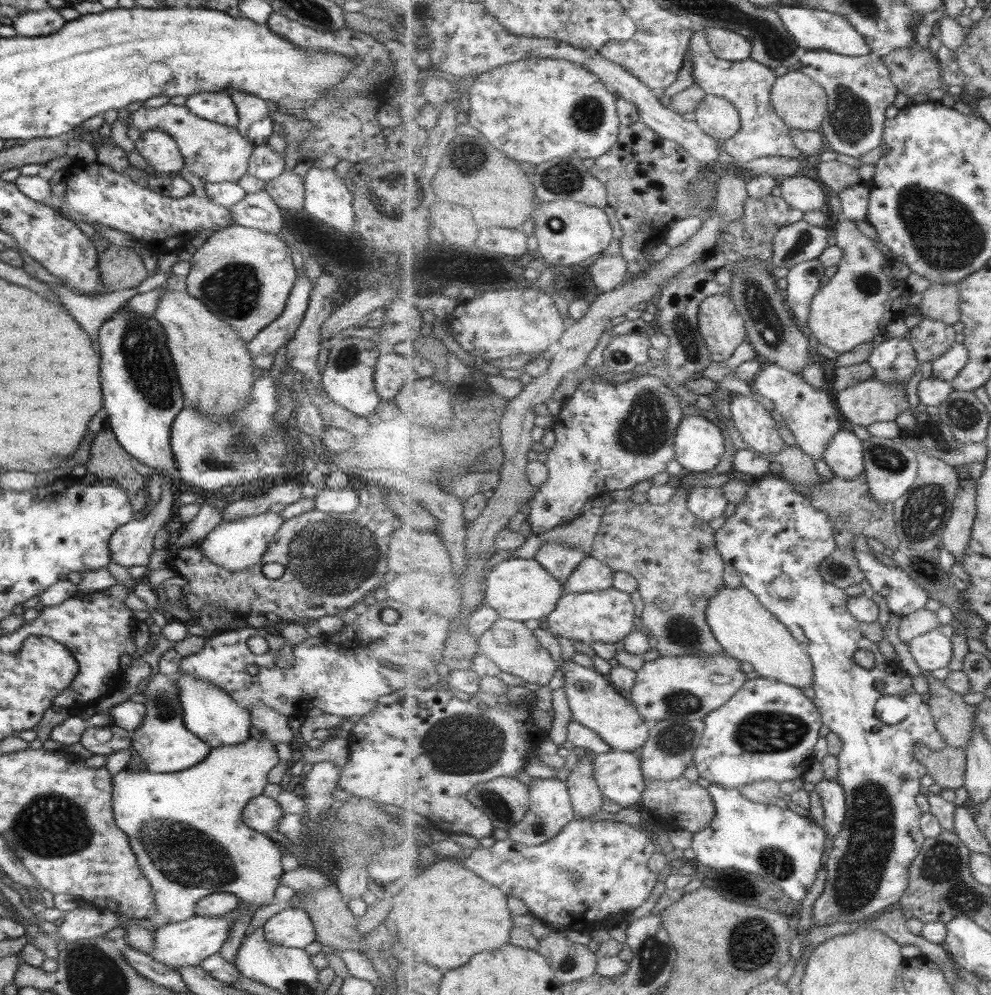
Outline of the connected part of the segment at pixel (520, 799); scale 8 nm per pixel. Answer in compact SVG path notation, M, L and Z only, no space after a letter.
M503 776L478 784L468 799L482 810L497 829L509 831L530 809L530 788L515 777Z

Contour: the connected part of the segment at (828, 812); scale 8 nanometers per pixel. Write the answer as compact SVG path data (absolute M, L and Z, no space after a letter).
M824 778L815 784L817 792L822 796L825 816L822 825L833 840L841 832L848 804L846 803L845 788L838 780Z

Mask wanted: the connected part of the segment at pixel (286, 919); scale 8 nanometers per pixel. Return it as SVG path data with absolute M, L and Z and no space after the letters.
M287 908L273 914L263 926L263 939L269 945L278 945L284 948L304 949L315 941L313 923L305 910L301 908Z

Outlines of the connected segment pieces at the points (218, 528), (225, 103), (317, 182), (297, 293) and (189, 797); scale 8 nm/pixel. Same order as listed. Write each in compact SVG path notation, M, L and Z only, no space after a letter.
M266 511L255 516L237 517L236 519L221 519L199 543L201 552L211 564L229 570L229 572L243 572L253 564L259 564L259 557L266 546L273 540L273 535L284 523L283 517L275 512Z
M201 92L186 98L188 111L203 120L235 127L238 121L237 109L229 95Z
M310 167L303 180L304 201L302 208L305 209L309 216L315 218L343 234L349 234L353 228L354 212L352 211L352 194L349 192L344 177L340 177L332 168Z
M302 270L302 274L295 277L283 312L280 312L269 326L264 326L248 343L245 343L245 348L252 359L258 354L273 356L277 348L286 345L288 340L293 338L304 317L309 293L309 278L305 275L305 270Z
M247 737L239 744L212 747L208 755L195 766L186 768L179 772L154 773L149 771L129 771L127 768L119 770L116 774L111 775L111 808L113 818L117 828L127 836L129 848L133 852L133 856L137 858L137 864L143 876L148 880L152 890L153 912L147 916L147 920L153 924L154 929L159 929L167 924L184 922L194 916L193 909L197 905L197 901L211 893L224 892L235 895L238 899L245 901L245 904L251 908L251 911L261 906L267 906L274 902L273 891L279 885L280 876L283 873L279 863L279 857L282 855L283 849L275 842L271 841L265 834L255 832L241 822L241 809L247 800L251 800L262 794L262 790L266 782L266 774L278 763L277 752L274 744L265 737L253 738Z

